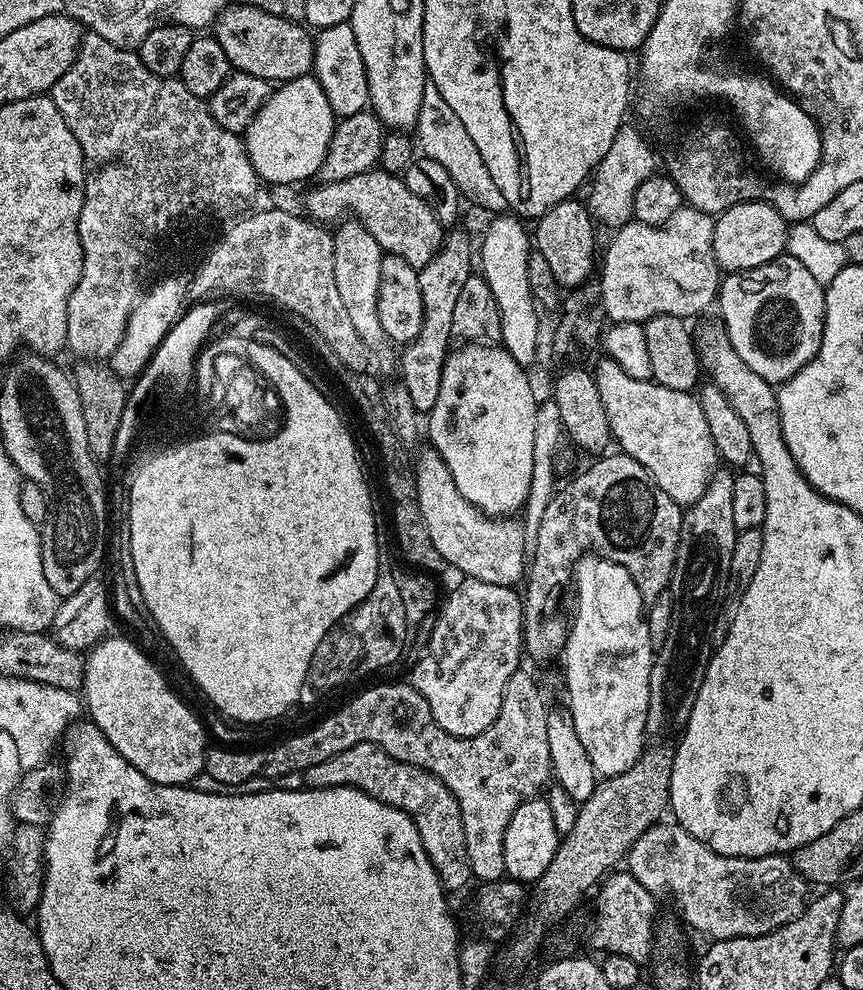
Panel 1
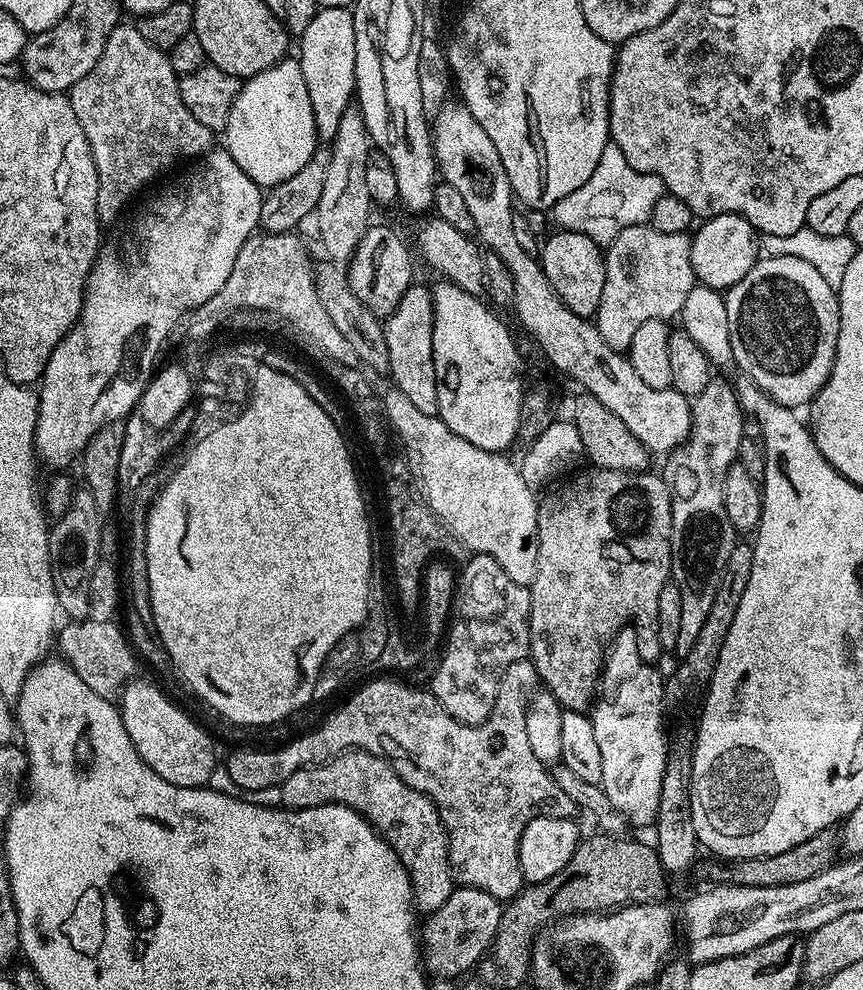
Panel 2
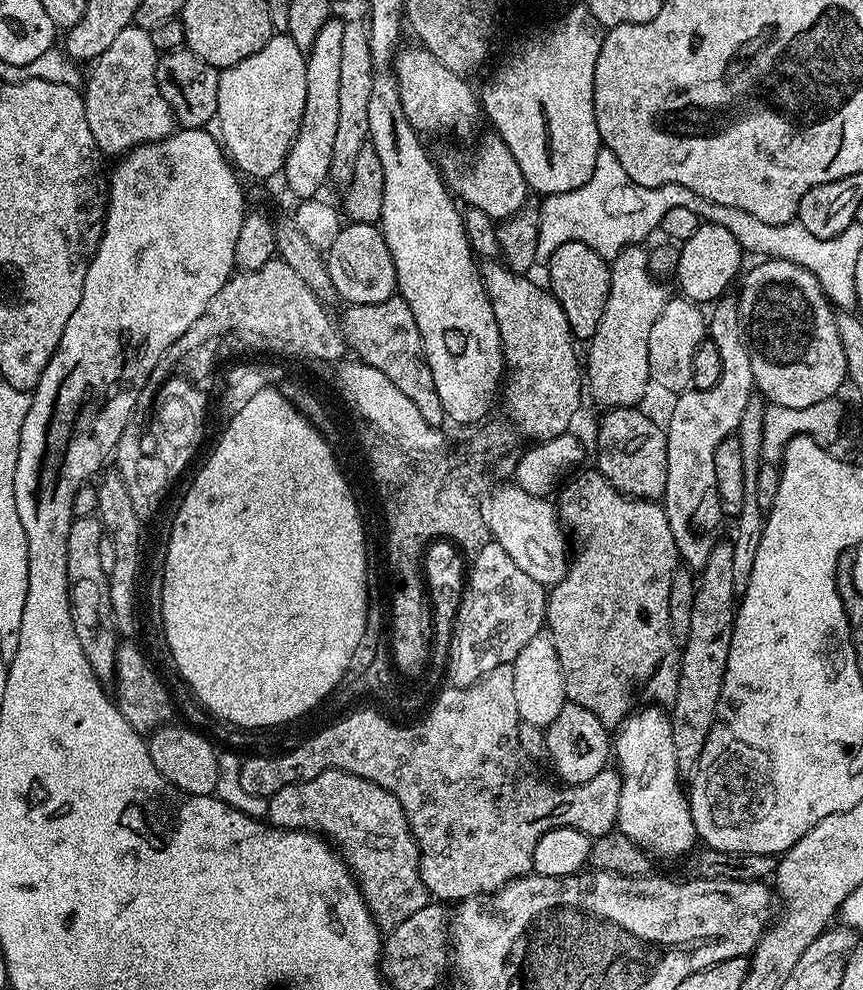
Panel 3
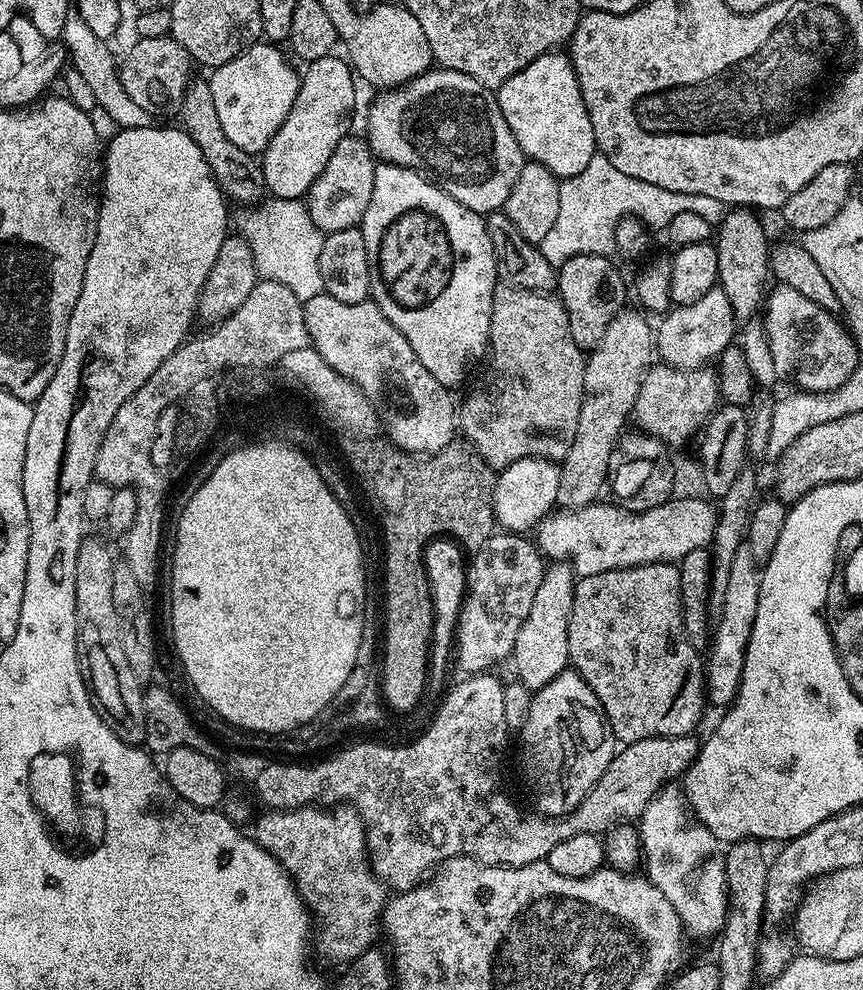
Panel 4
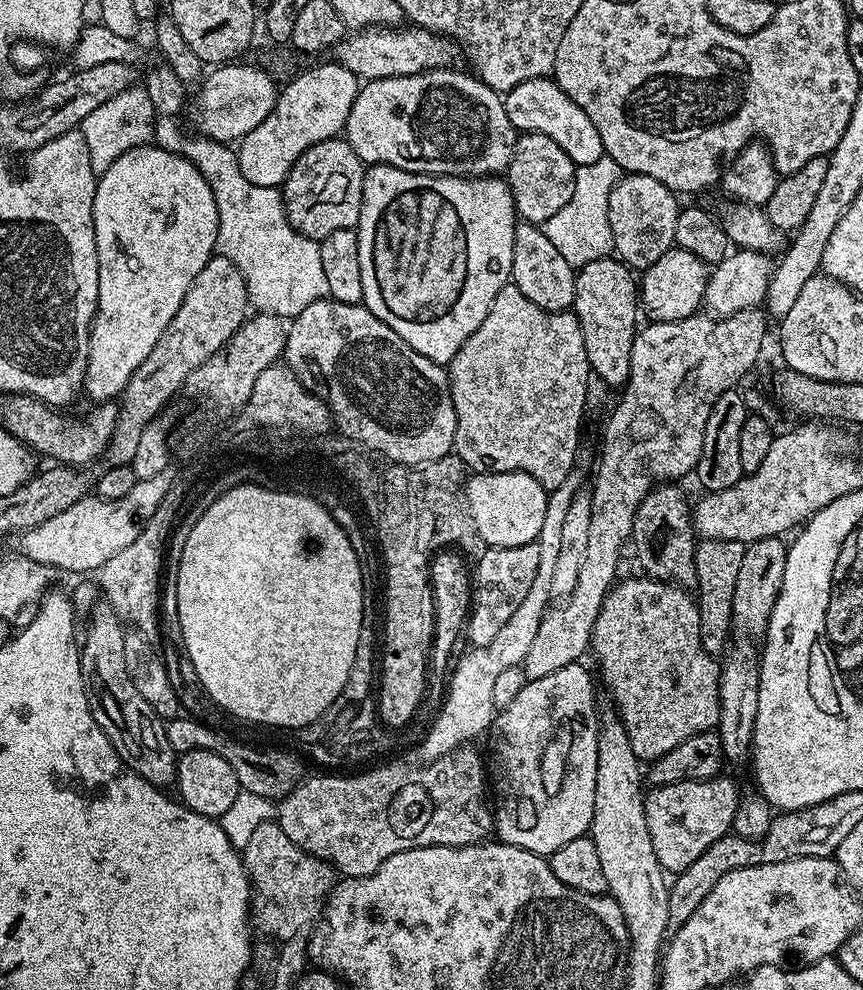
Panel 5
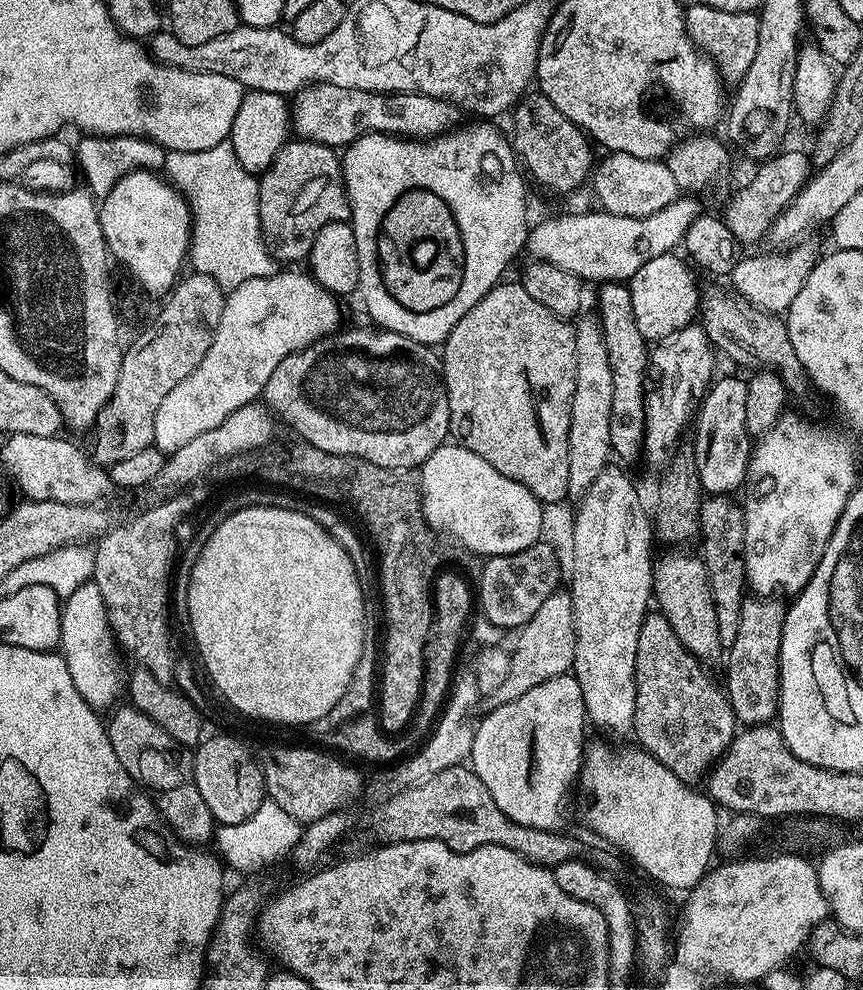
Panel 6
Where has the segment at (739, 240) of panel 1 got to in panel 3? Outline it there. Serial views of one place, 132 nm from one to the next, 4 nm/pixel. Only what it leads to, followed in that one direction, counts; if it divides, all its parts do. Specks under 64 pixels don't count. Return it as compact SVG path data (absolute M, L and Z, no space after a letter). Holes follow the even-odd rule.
M701 222L698 230L679 245L680 253L676 256L676 284L680 287L679 295L691 300L697 306L708 306L729 291L732 282L741 275L740 263L746 259L746 253L740 247L738 238L730 234L724 226Z

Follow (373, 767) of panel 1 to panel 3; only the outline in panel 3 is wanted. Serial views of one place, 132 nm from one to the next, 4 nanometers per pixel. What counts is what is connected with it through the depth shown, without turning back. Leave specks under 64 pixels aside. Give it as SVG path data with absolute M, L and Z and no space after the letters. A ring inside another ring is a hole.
M328 770L318 778L282 786L269 796L266 820L273 828L315 834L331 842L340 859L351 868L377 928L385 933L402 926L406 918L430 903L428 887L420 877L420 847L398 798L382 790L382 786L358 778L358 774Z

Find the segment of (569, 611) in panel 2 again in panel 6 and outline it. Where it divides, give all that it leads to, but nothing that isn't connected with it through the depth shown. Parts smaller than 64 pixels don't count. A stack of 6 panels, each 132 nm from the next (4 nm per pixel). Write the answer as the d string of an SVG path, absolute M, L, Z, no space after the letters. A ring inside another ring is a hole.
M649 611L642 622L642 630L638 634L638 654L636 655L636 705L634 706L634 722L632 723L632 732L636 736L635 743L644 751L649 752L654 758L658 758L662 762L662 766L666 766L671 770L679 780L683 780L685 784L692 786L697 782L703 781L707 777L711 767L717 760L723 756L724 751L732 744L732 739L738 731L738 721L736 715L732 712L732 707L728 701L728 693L716 680L711 676L709 669L697 660L694 654L690 654L690 650L686 650L686 646L682 646L682 642L678 642L678 634L674 634L674 630L670 626L670 622L659 611Z

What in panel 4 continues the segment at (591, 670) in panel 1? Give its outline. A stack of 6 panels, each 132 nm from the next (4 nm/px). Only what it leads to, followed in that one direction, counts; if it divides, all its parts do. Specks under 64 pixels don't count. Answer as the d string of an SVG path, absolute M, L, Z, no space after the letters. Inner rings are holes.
M675 783L666 785L644 807L638 817L638 831L646 878L666 894L670 906L674 906L684 923L685 933L689 937L715 937L723 929L730 905L724 873L725 849L721 841L716 840L707 826L692 815L688 797Z

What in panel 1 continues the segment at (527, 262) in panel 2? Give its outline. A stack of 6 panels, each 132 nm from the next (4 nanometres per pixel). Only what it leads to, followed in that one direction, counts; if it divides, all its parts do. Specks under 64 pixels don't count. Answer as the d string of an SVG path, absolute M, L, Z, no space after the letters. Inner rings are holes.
M601 358L597 362L594 375L598 394L602 394L606 418L610 422L612 439L619 451L640 463L650 474L650 478L654 478L656 485L666 490L666 494L670 494L676 504L687 506L698 502L718 468L716 447L710 438L710 426L706 426L706 414L702 414L699 399L692 392L670 390L653 379L630 378L630 374L626 374L626 370L618 366L618 362L607 358Z

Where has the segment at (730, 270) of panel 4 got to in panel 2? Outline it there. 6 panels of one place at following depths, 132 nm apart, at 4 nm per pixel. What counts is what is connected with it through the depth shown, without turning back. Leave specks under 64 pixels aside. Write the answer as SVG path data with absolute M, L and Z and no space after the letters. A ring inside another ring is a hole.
M713 378L691 401L692 425L687 440L680 447L667 453L662 469L664 481L668 483L672 499L672 575L671 583L678 586L678 594L682 594L682 615L679 624L678 646L675 655L683 658L694 646L702 626L706 626L706 618L710 618L710 609L714 606L714 598L718 595L718 585L722 583L722 570L726 570L726 562L730 559L730 550L738 542L736 527L726 518L726 502L722 498L722 489L726 483L726 470L737 463L740 454L740 443L746 439L744 423L746 417L740 408L740 400L731 383L720 378Z

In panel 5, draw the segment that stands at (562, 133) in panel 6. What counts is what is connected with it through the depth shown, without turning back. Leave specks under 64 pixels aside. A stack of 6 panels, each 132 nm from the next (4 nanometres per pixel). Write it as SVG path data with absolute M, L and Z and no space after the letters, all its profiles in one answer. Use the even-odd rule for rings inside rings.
M525 132L515 142L514 154L506 169L506 179L514 198L517 217L525 224L543 225L566 202L570 202L570 194L574 194L574 178L578 165L571 160L554 142L554 138L546 138L546 134Z

